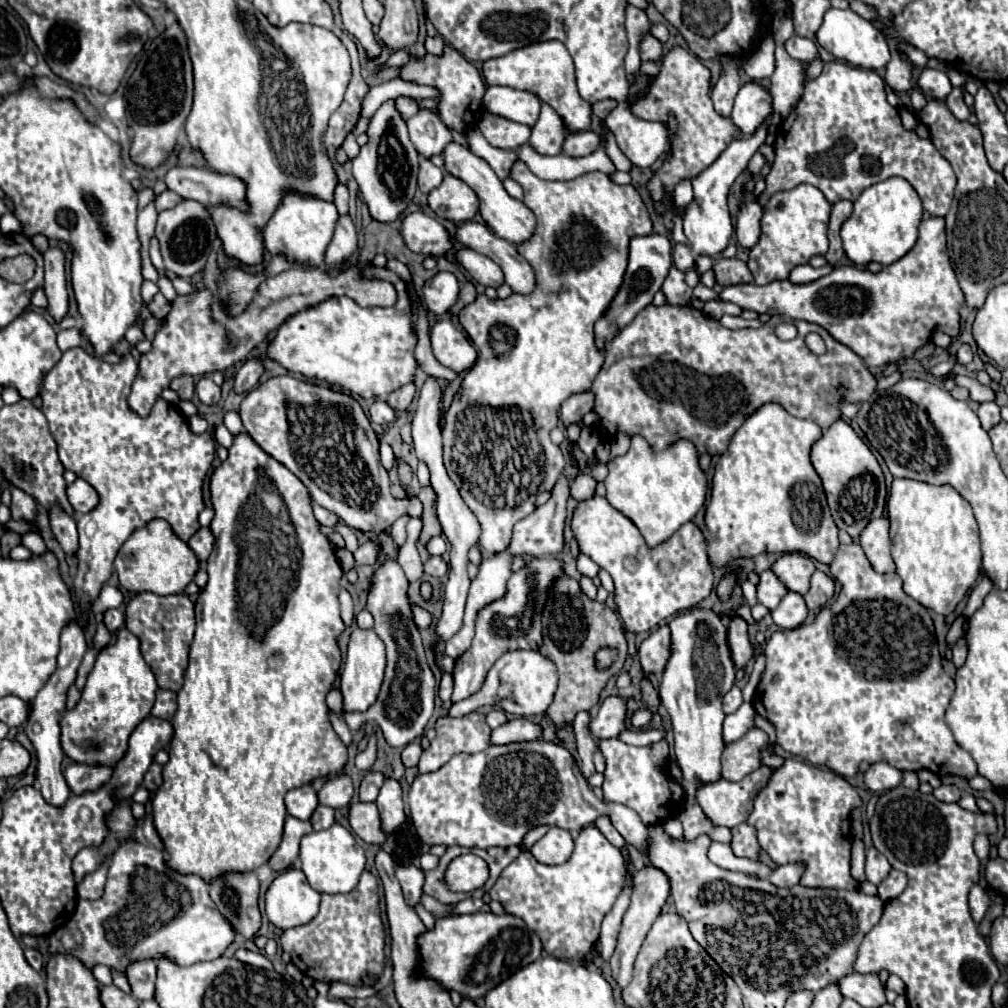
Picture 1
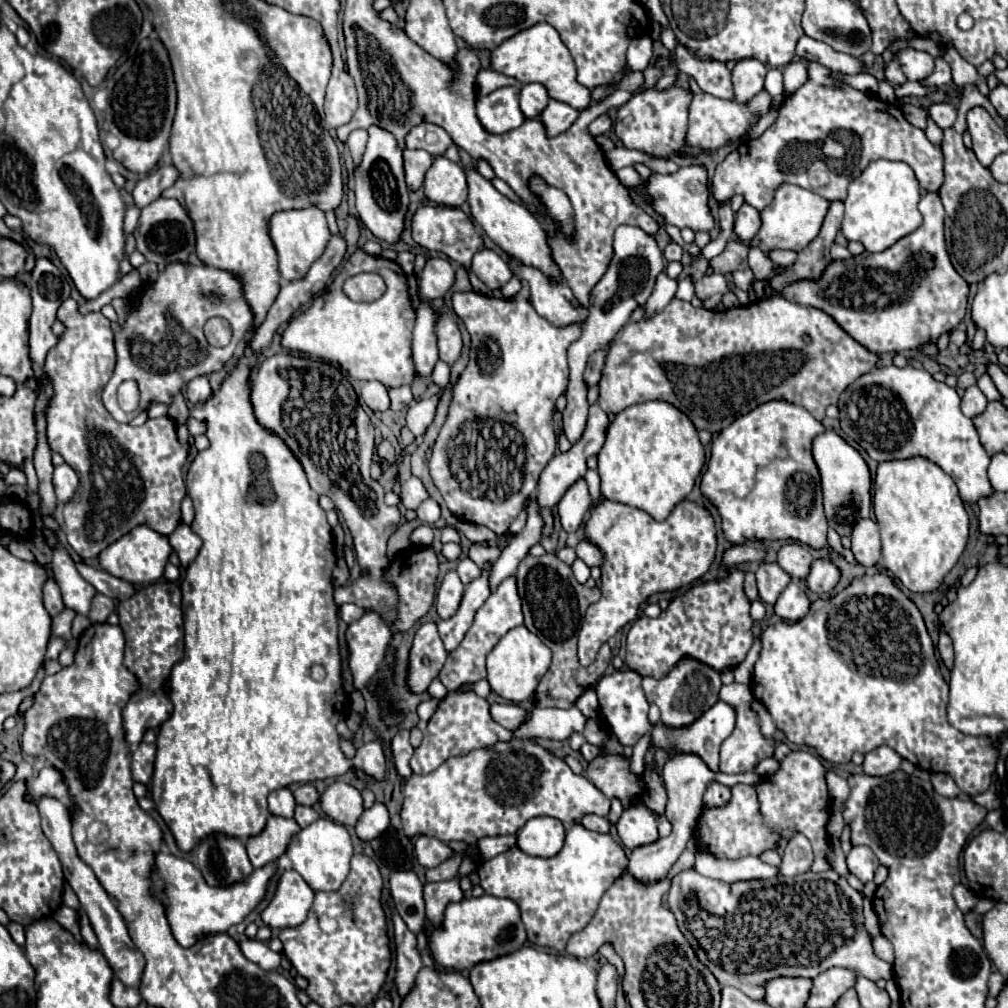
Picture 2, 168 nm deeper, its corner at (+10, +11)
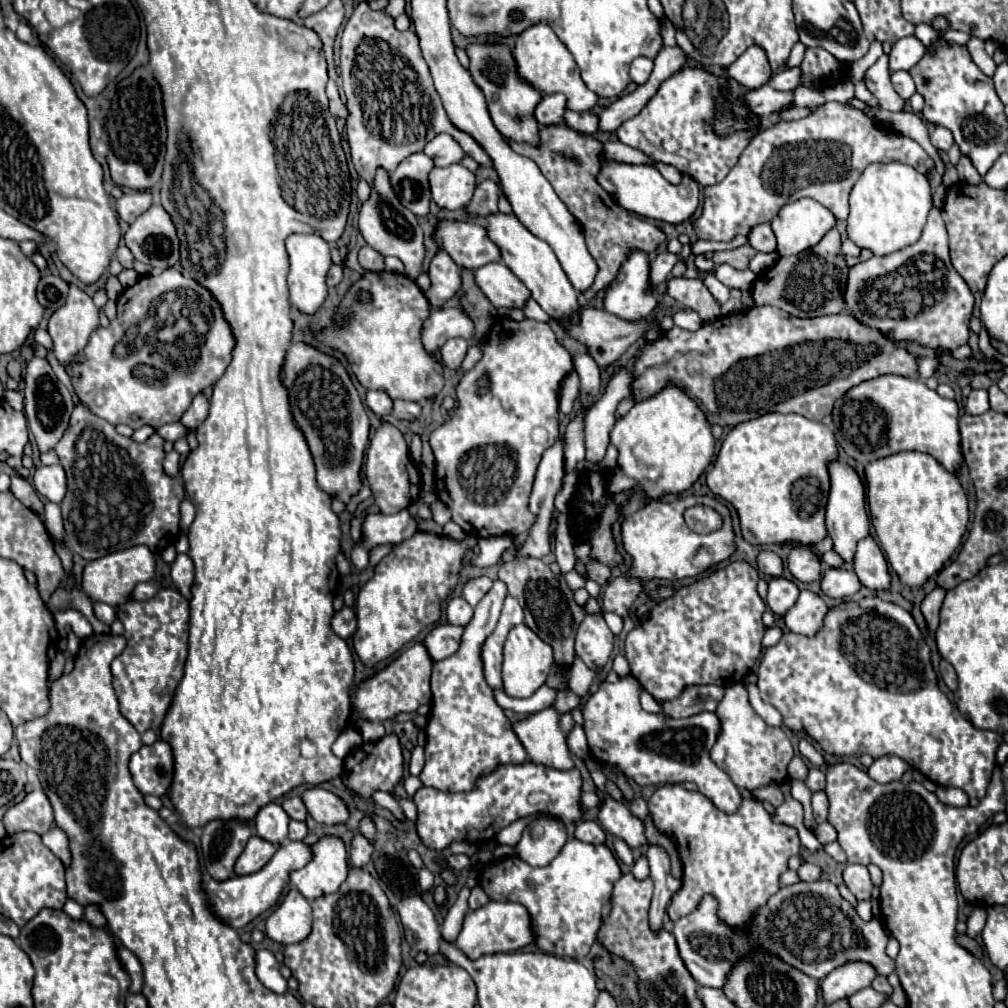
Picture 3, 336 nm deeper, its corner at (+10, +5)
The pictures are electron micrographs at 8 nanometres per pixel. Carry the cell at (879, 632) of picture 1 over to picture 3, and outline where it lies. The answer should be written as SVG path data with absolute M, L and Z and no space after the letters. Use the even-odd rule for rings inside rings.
M873 597L867 605L855 601L839 603L827 611L821 629L813 637L785 631L779 643L761 655L757 675L761 699L779 709L783 723L793 733L815 739L825 753L835 757L871 755L873 759L897 755L937 785L959 787L971 799L983 799L987 793L995 769L995 751L1003 737L995 731L975 729L941 693L931 667L929 647L915 619L903 607L879 597Z

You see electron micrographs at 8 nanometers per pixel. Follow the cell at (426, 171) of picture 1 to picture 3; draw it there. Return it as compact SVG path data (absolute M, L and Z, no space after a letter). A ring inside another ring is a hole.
M415 153L403 159L403 163L399 163L399 167L391 173L391 185L399 201L421 217L429 213L431 193L429 193L427 175L431 169L433 161L425 153Z

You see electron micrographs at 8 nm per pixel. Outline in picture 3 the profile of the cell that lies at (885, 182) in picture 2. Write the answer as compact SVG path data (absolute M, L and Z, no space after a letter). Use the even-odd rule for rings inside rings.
M893 161L893 163L871 163L863 171L859 181L855 183L851 197L849 197L849 205L851 205L851 213L847 217L849 239L855 245L859 245L861 249L869 249L873 255L879 255L879 257L891 255L891 253L895 253L907 245L913 245L921 237L921 229L925 225L927 213L933 207L929 179L905 163L897 163L897 161Z

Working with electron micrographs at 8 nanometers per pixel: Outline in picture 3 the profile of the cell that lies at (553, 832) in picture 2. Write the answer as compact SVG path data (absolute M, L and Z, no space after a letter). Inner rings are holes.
M543 815L525 827L519 843L515 845L515 853L531 867L545 867L557 857L565 843L567 831L563 821Z

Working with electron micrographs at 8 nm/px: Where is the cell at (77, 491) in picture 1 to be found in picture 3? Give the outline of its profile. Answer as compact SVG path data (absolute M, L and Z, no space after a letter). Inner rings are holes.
M61 465L37 467L35 477L33 477L33 485L35 485L37 493L43 495L45 499L49 499L53 503L61 503L65 491L67 491L67 479L65 479L63 467Z

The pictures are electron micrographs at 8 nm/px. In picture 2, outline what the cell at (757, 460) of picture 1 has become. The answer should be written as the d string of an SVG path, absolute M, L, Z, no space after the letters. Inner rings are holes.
M769 401L759 405L751 413L735 419L713 439L711 459L701 477L701 491L719 509L725 537L731 543L745 543L753 539L797 539L813 549L825 547L827 519L825 515L821 515L821 479L811 453L811 443L815 435L823 431L825 427L821 425L821 421L817 421L807 409L785 401Z

